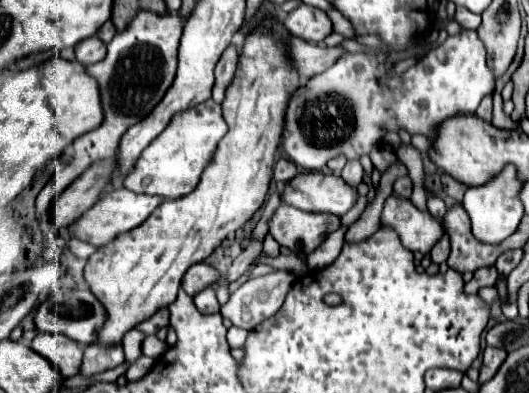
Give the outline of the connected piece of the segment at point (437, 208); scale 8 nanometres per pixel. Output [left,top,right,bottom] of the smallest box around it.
[427,196,447,222]

